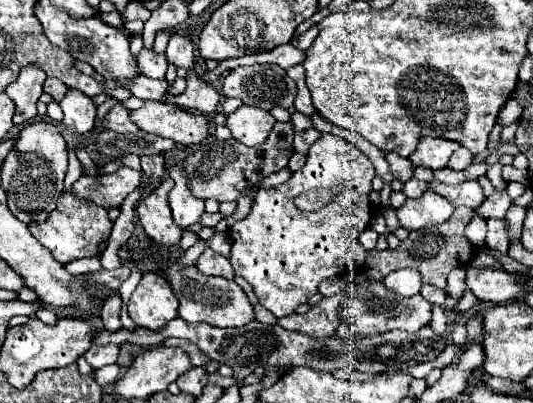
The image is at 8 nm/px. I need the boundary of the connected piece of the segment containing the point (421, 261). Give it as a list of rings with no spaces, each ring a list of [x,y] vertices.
[[[459,206],[459,208],[455,208],[453,216],[447,222],[431,226],[431,228],[413,230],[409,234],[409,238],[401,242],[399,248],[385,250],[385,252],[371,250],[367,256],[367,262],[365,262],[365,274],[373,280],[383,280],[387,274],[395,272],[397,268],[413,268],[413,270],[421,272],[423,282],[445,290],[447,274],[453,268],[467,268],[473,260],[475,246],[465,238],[465,226],[469,224],[469,220],[471,220],[471,210],[467,206],[463,206],[463,208]]]

